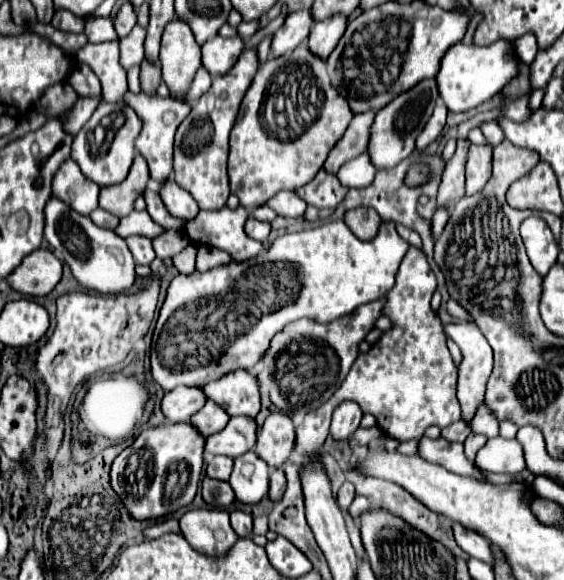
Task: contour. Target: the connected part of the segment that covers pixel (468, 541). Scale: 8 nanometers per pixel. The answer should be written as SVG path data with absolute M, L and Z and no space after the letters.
M453 522L453 532L455 532L455 540L457 544L473 558L479 558L487 564L493 564L493 554L489 548L489 542L475 530L467 530L460 523Z

